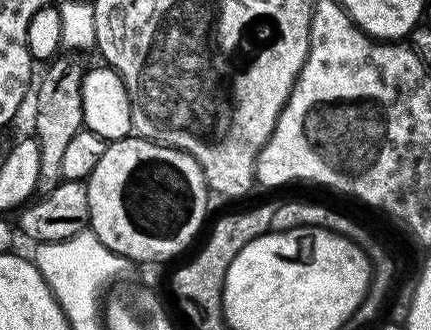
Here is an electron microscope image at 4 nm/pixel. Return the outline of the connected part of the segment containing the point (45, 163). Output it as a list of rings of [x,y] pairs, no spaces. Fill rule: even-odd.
[[[62,53],[49,64],[46,76],[36,83],[38,96],[34,99],[34,131],[33,138],[38,141],[40,149],[40,177],[38,178],[37,194],[50,195],[52,189],[63,182],[60,173],[63,154],[72,137],[83,130],[82,121],[82,82],[88,70],[88,63],[81,59],[78,53]],[[39,82],[39,83],[38,83]]]

